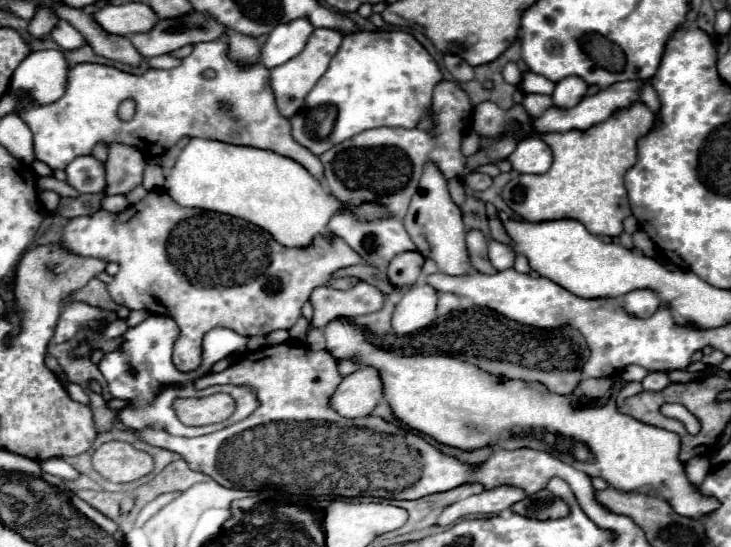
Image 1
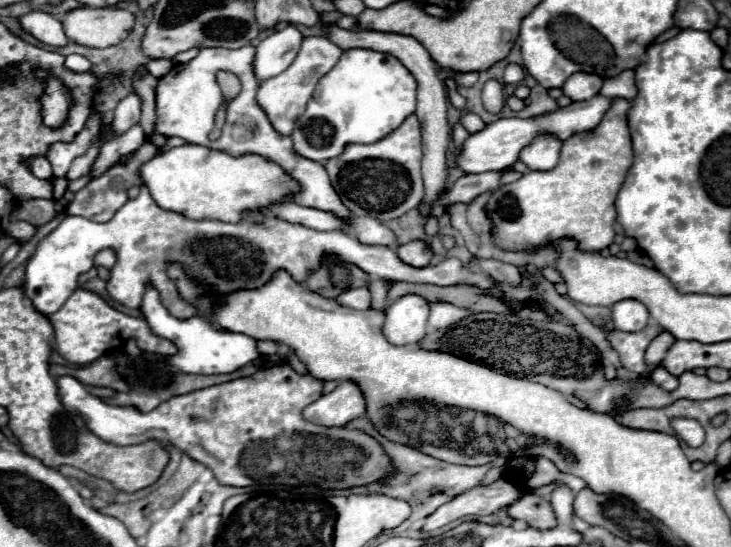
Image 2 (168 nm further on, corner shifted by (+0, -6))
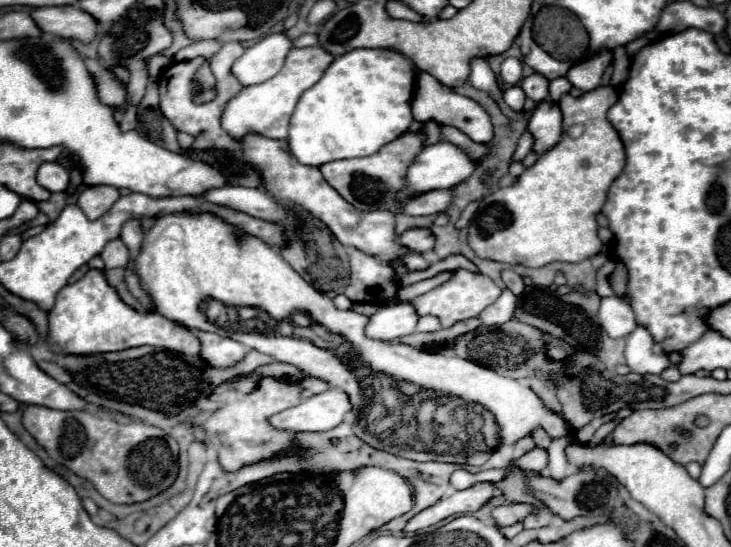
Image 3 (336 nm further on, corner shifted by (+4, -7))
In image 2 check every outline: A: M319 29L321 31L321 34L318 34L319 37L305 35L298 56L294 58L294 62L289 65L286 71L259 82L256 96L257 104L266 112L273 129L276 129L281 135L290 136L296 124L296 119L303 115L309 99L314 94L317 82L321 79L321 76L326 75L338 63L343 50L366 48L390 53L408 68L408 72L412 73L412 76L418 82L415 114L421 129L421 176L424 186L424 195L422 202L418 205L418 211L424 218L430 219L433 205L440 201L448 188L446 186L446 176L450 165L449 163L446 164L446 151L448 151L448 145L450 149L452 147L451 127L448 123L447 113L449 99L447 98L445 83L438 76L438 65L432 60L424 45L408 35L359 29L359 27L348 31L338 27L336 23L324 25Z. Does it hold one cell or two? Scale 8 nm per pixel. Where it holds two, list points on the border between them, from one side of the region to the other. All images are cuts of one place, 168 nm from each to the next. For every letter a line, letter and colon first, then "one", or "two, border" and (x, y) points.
A: two, border (320, 34), (325, 35), (342, 50)

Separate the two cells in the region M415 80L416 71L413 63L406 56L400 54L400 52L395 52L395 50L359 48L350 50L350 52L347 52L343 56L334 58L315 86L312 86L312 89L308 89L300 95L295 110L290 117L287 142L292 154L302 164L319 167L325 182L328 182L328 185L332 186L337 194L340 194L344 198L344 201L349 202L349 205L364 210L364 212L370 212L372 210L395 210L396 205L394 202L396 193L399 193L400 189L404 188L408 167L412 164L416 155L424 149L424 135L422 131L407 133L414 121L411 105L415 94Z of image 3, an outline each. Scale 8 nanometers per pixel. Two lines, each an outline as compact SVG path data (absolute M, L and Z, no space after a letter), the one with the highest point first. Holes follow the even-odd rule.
M359 48L334 58L312 89L300 95L288 125L287 142L297 160L309 166L322 166L334 160L371 156L407 133L414 118L412 100L416 71L406 56L388 49Z
M422 131L404 133L371 156L334 160L319 166L319 170L325 182L328 182L328 185L332 186L344 201L349 202L349 205L364 212L393 211L396 208L394 204L396 193L404 188L408 167L422 149L424 149Z

